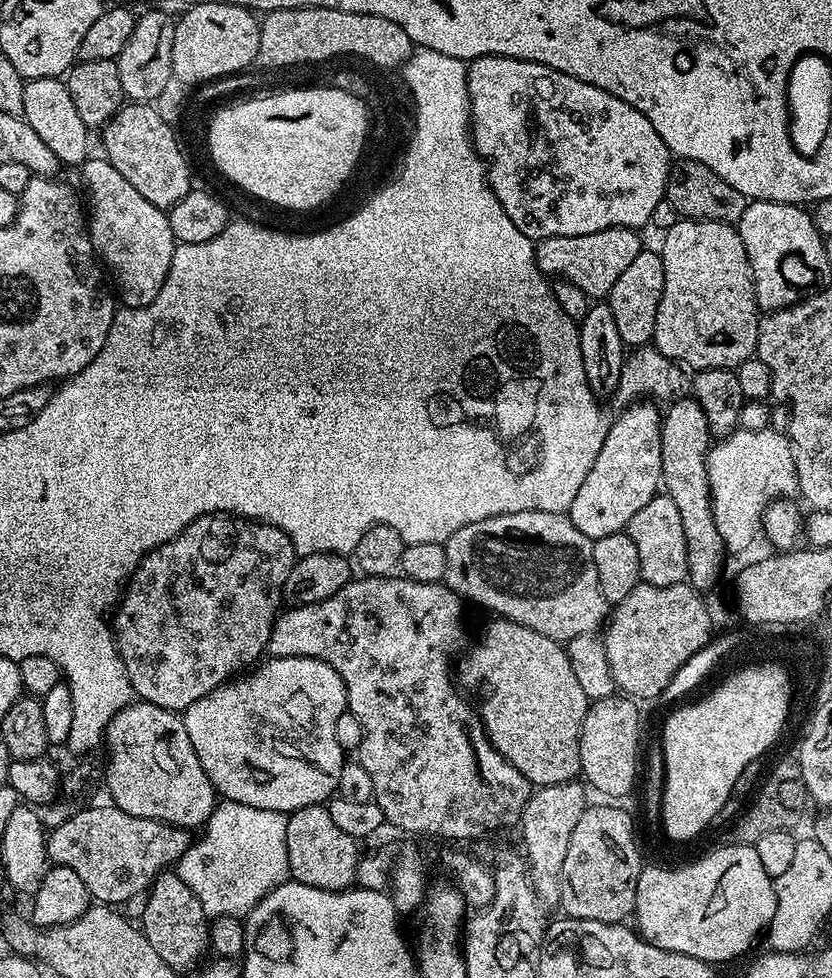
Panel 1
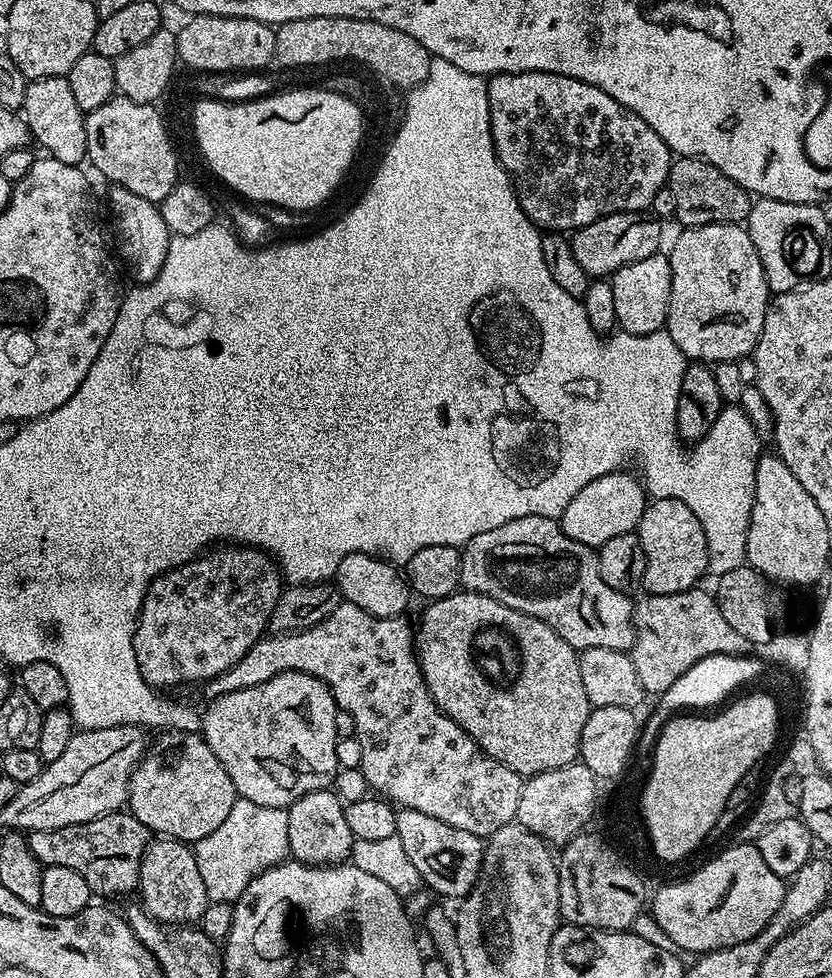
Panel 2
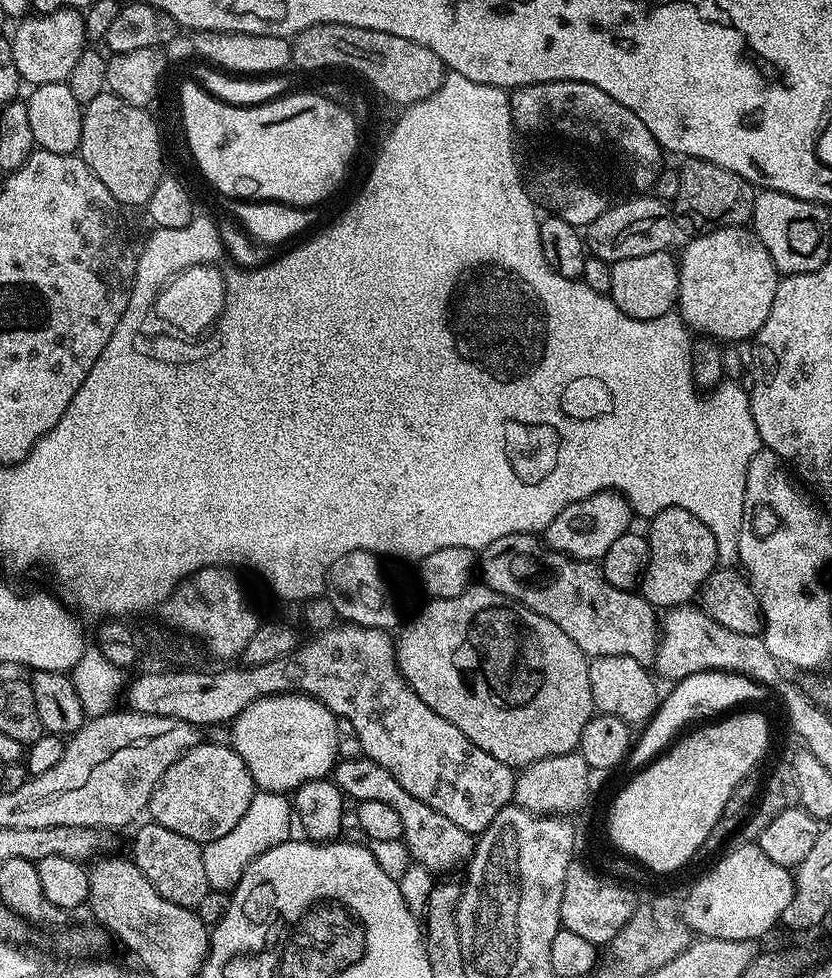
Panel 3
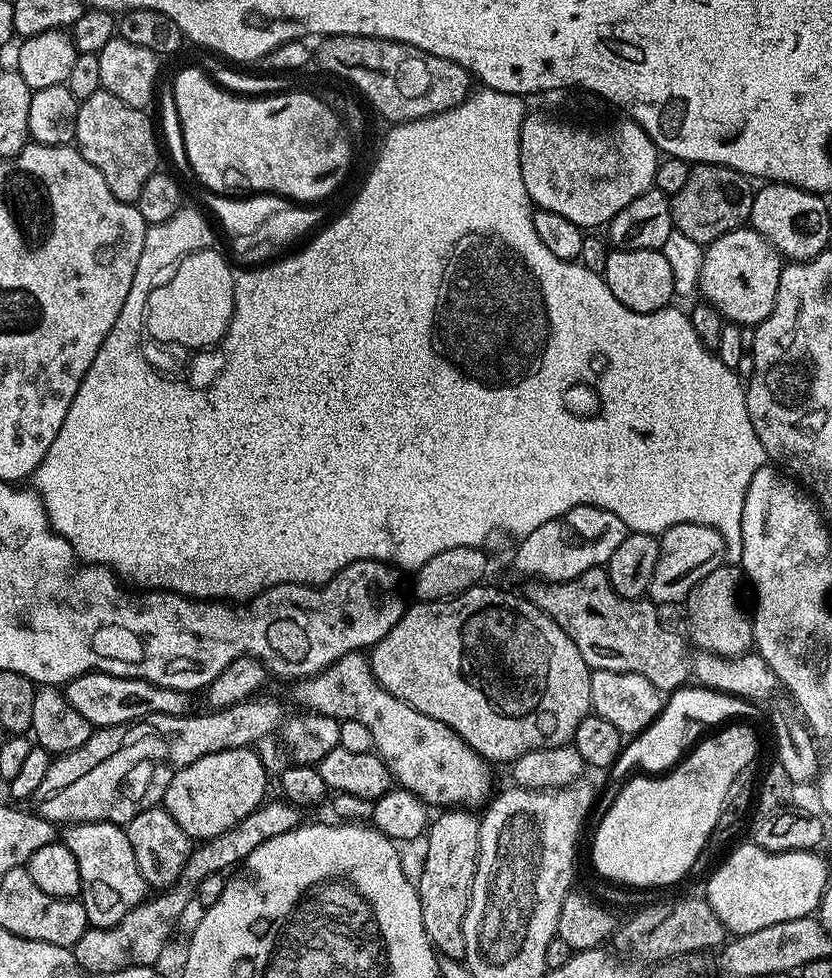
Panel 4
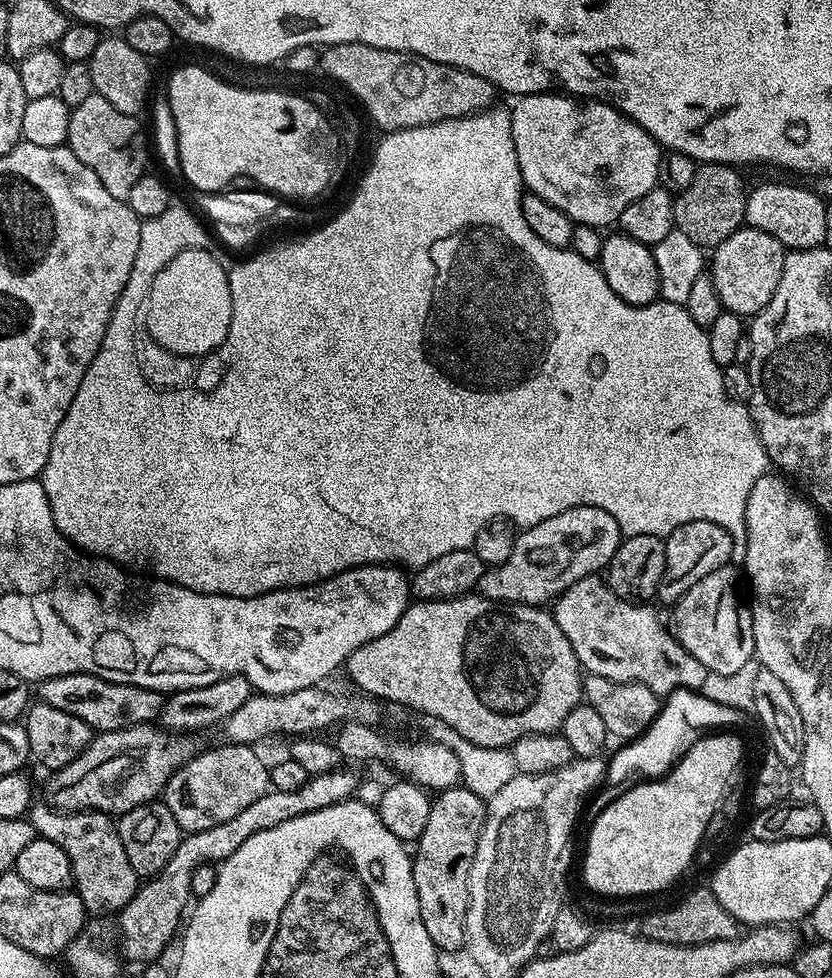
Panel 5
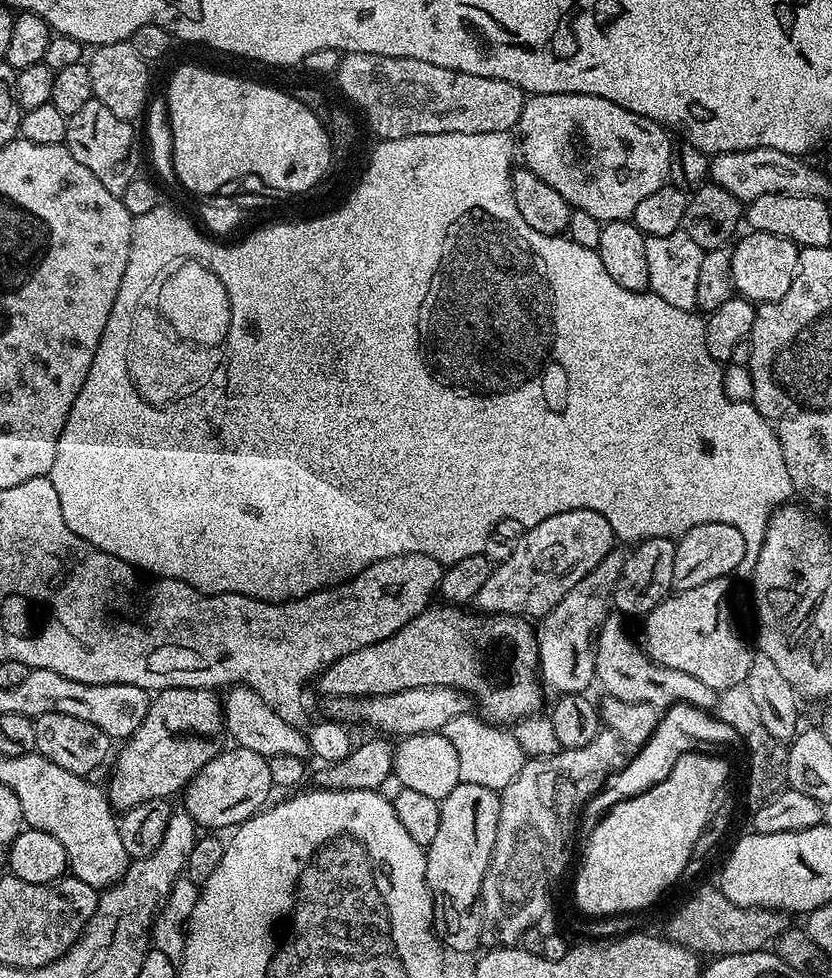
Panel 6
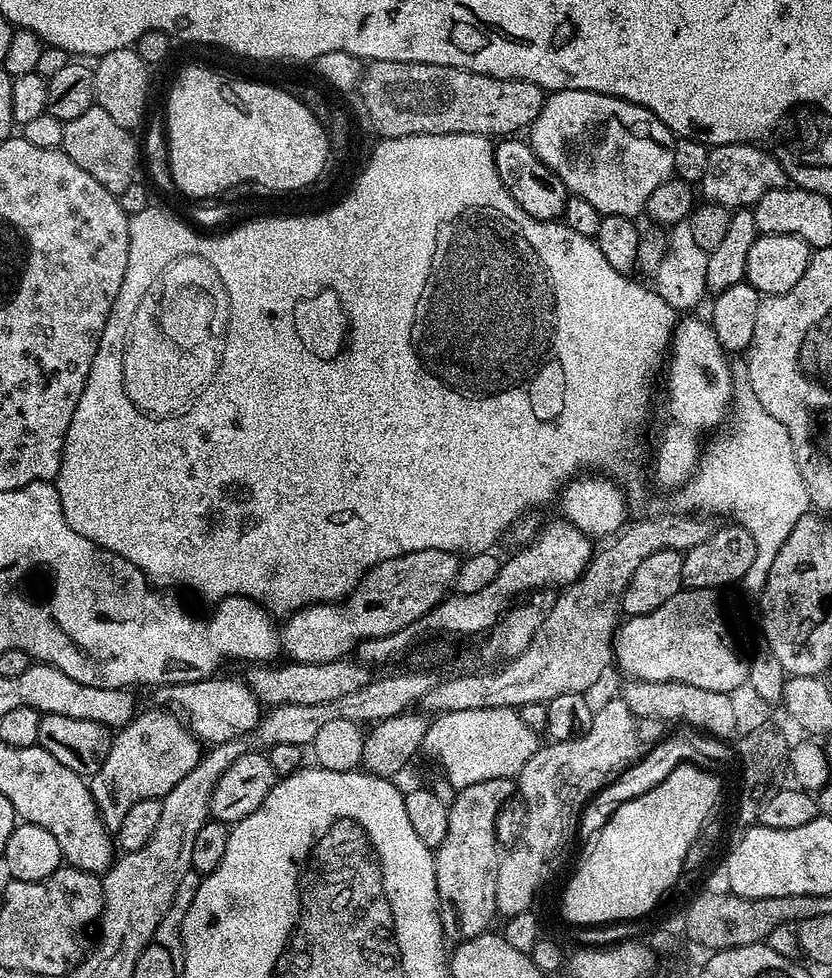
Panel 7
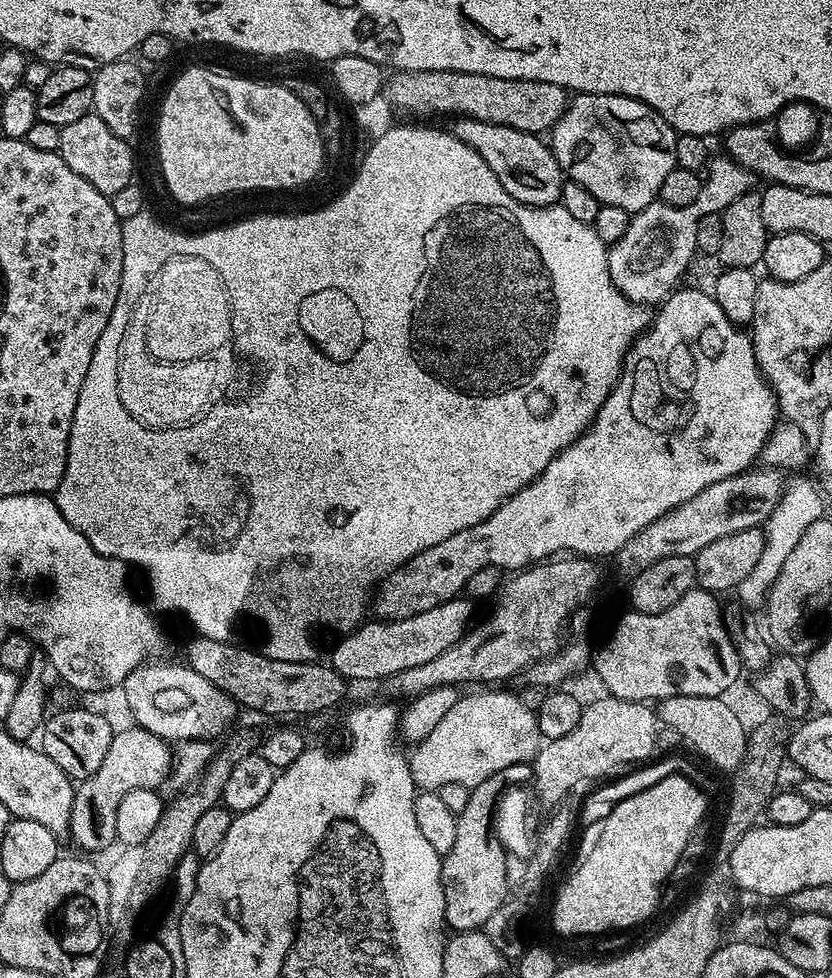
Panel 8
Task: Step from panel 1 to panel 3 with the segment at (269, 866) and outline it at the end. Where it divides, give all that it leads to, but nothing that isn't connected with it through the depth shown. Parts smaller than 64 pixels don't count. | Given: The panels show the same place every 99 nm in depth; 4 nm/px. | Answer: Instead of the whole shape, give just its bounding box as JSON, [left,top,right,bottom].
[203,791,294,892]

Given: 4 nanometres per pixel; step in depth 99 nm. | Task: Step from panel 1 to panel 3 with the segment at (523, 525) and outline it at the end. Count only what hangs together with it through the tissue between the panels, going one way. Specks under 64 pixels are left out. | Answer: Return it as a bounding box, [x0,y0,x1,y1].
[478,532,657,666]

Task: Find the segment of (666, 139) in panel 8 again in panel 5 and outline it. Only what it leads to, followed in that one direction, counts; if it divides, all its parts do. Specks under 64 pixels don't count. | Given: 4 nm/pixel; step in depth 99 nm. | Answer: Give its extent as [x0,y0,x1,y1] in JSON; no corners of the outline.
[511,90,662,229]

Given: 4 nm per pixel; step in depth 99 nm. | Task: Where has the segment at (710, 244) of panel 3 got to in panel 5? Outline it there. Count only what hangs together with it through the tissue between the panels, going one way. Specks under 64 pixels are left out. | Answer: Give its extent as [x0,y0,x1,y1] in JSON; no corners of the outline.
[710,226,786,318]

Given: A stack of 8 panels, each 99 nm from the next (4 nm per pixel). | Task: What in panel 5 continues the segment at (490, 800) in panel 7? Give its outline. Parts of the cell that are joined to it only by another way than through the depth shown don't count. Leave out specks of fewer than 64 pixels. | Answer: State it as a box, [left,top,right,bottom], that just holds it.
[412,786,486,953]

